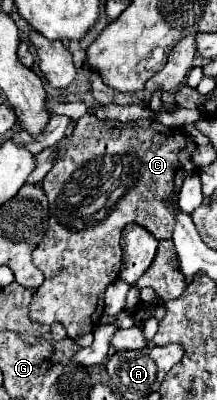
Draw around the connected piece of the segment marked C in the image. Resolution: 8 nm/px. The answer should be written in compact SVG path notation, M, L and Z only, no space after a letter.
M83 115L77 121L73 133L55 145L57 161L43 179L43 191L49 199L51 217L45 239L41 239L33 251L33 263L45 273L45 283L35 293L35 297L41 301L31 301L29 307L33 321L61 321L71 339L83 337L99 325L103 315L103 293L121 271L123 255L119 239L125 225L139 223L157 241L171 239L175 227L173 215L177 215L177 201L183 179L185 175L195 175L199 171L191 161L195 147L195 141L185 131L165 127L149 119L119 123L99 121L95 115Z

